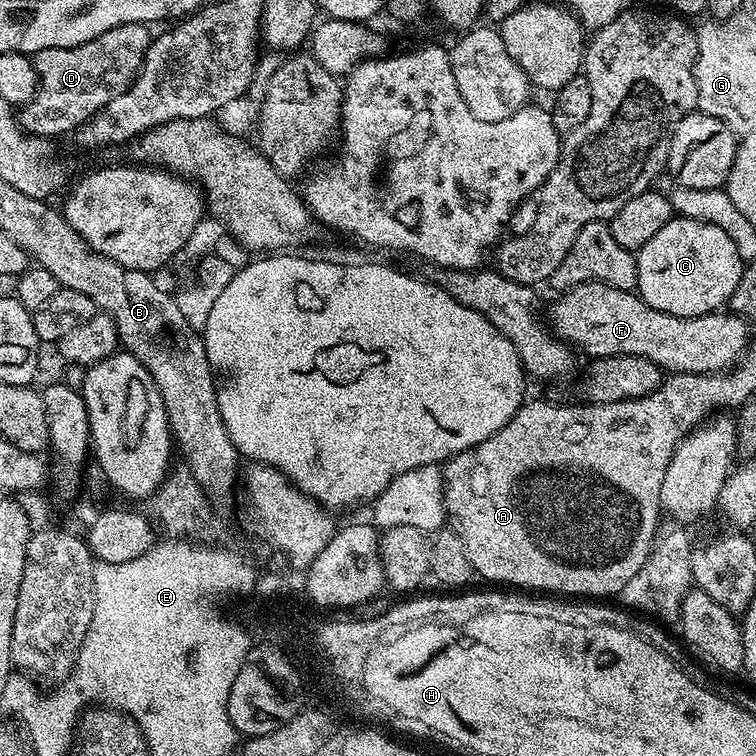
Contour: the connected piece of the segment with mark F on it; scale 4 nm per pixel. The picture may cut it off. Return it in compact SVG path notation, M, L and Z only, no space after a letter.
M579 284L555 298L557 300L552 304L552 320L550 319L551 331L567 341L573 349L581 353L584 351L588 358L641 356L654 362L668 374L702 374L731 369L750 347L749 321L728 310L707 312L704 316L675 316L662 310L654 310L654 306L640 299L635 291L618 290L609 284Z

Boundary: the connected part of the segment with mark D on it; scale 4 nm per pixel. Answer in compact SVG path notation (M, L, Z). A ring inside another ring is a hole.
M123 24L73 48L47 48L35 52L40 84L32 101L19 109L21 128L32 136L45 138L75 133L136 81L152 38L149 25Z

